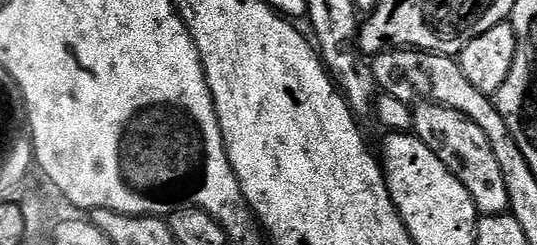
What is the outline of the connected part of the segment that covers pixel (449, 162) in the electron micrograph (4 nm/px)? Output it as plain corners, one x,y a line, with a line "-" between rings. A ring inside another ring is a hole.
420,102
413,114
414,134
422,143
429,145
429,149
433,149
433,153
437,153
443,164
465,185
465,189
469,189
476,212
480,216
504,214
511,206
509,189
505,185
505,176
501,174
497,156
493,154
493,145
489,145
489,137
481,133
481,128
469,121
465,113
457,113
457,109
443,107
440,103

